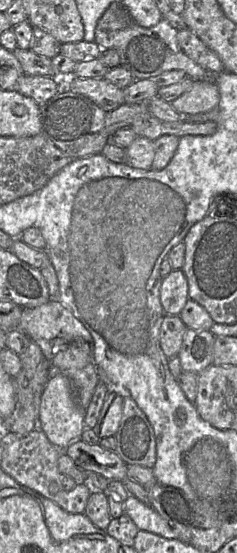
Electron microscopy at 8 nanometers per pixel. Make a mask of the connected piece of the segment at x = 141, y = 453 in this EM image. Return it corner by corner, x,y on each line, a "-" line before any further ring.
124,393
123,415
114,435
116,453
127,465
153,468
156,462
156,440
153,427
145,413

